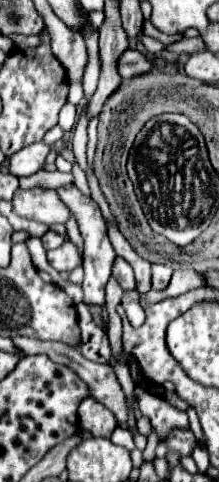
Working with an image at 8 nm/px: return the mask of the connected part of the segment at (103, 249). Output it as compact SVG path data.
M74 184L58 188L58 194L66 202L66 206L74 212L74 216L78 220L78 226L80 226L80 232L82 232L82 238L84 238L84 282L82 282L84 302L104 306L104 286L110 278L110 268L112 268L112 262L116 258L114 248L112 248L112 244L108 240L108 234L106 234L106 222L104 222L100 210L98 210L98 206L94 204L94 200L82 196L80 190Z

